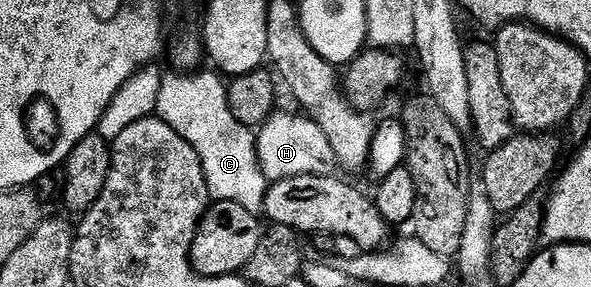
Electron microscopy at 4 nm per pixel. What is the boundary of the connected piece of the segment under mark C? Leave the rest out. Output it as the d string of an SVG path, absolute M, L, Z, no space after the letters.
M205 69L166 73L159 84L156 117L175 128L175 132L179 132L179 136L199 152L213 202L243 204L247 212L260 215L265 208L267 179L257 159L254 131L239 124L231 113L226 79L216 69Z

